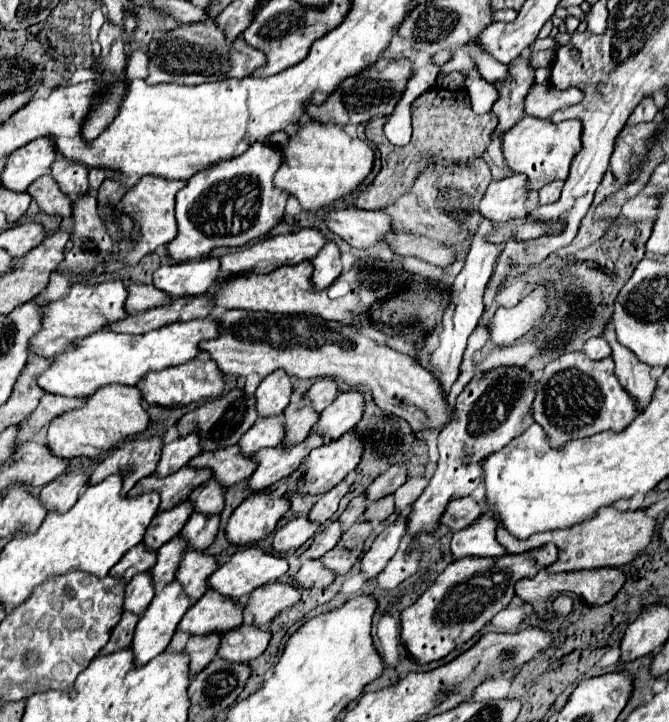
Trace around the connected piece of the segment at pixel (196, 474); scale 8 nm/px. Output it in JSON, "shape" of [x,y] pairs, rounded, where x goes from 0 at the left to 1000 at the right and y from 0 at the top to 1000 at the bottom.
{"shape":[[[274,645],[262,657],[250,659],[247,665],[241,665],[244,673],[238,679],[238,687],[241,687],[238,709],[256,706],[265,698],[277,695],[283,690],[286,679],[291,679],[300,670],[306,670],[312,662],[315,662],[315,654],[309,654],[309,651],[294,651],[294,648]]]}

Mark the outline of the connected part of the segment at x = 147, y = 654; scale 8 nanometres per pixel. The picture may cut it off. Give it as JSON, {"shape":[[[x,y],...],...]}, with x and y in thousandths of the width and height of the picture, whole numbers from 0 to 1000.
{"shape":[[[259,806],[256,812],[247,812],[244,820],[232,823],[229,834],[211,850],[211,856],[205,861],[205,870],[202,870],[202,881],[199,881],[199,892],[196,892],[196,900],[199,900],[199,909],[202,909],[199,911],[202,922],[220,920],[223,914],[238,909],[250,898],[268,859],[283,845],[283,839],[286,839],[286,834],[280,831],[280,825],[274,825],[274,814],[268,814],[268,806]]]}

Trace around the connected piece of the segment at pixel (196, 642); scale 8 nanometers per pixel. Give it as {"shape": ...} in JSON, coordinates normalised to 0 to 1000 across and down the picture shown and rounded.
{"shape":[[[309,878],[309,881],[286,881],[274,906],[283,909],[283,936],[291,936],[300,931],[318,911],[321,898],[327,898],[327,878]]]}

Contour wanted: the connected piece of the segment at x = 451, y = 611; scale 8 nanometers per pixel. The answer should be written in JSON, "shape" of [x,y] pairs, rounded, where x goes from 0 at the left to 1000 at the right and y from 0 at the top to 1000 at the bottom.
{"shape":[[[815,753],[782,767],[758,767],[746,773],[695,770],[674,778],[623,834],[599,848],[599,889],[608,903],[626,920],[665,911],[674,900],[707,884],[746,845],[758,842],[770,825],[767,812],[773,803],[818,787],[833,776],[833,767],[830,753]]]}

